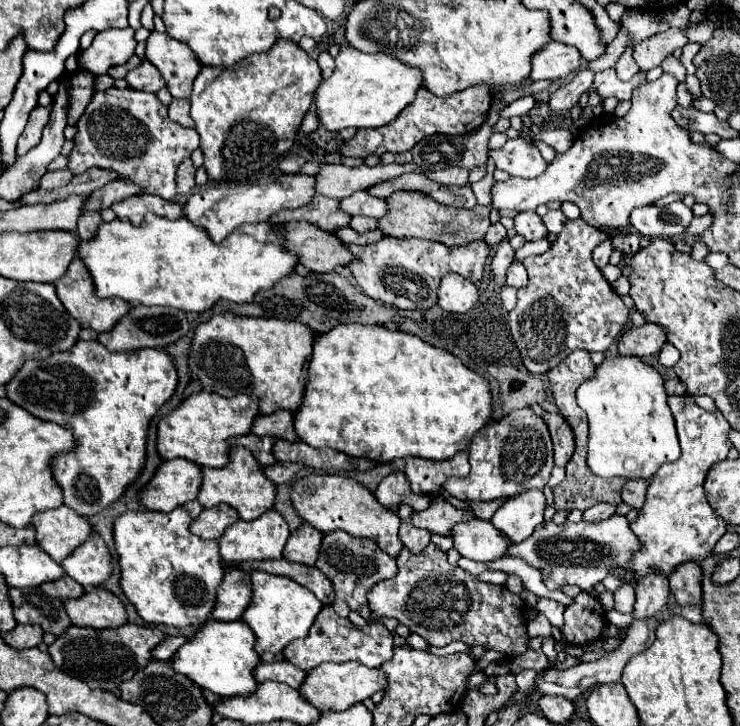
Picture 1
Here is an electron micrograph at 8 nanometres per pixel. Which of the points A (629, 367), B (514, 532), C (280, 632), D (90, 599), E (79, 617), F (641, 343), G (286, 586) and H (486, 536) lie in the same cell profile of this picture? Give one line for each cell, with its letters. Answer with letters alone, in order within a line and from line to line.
A
B
C G
D E
F
H

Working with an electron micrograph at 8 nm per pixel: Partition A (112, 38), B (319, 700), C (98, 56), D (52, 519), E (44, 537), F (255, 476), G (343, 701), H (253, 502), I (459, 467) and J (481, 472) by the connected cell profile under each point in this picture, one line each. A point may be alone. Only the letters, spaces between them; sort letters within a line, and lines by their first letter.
A C
B G
D E
F H
I
J

